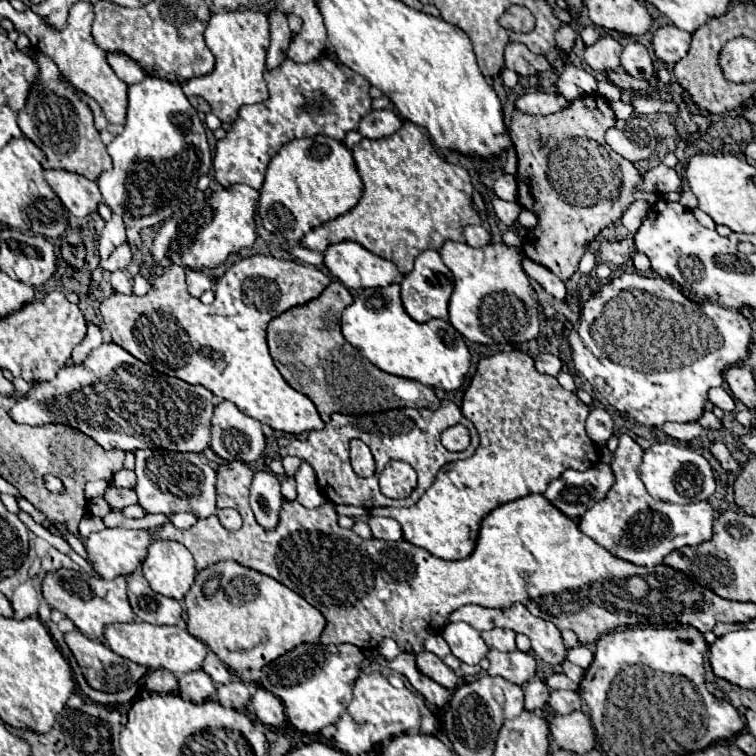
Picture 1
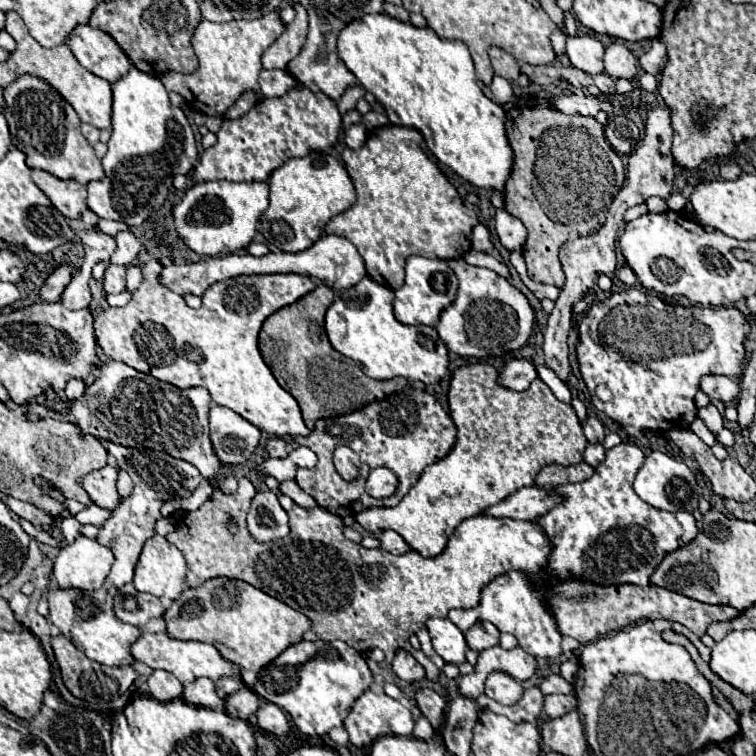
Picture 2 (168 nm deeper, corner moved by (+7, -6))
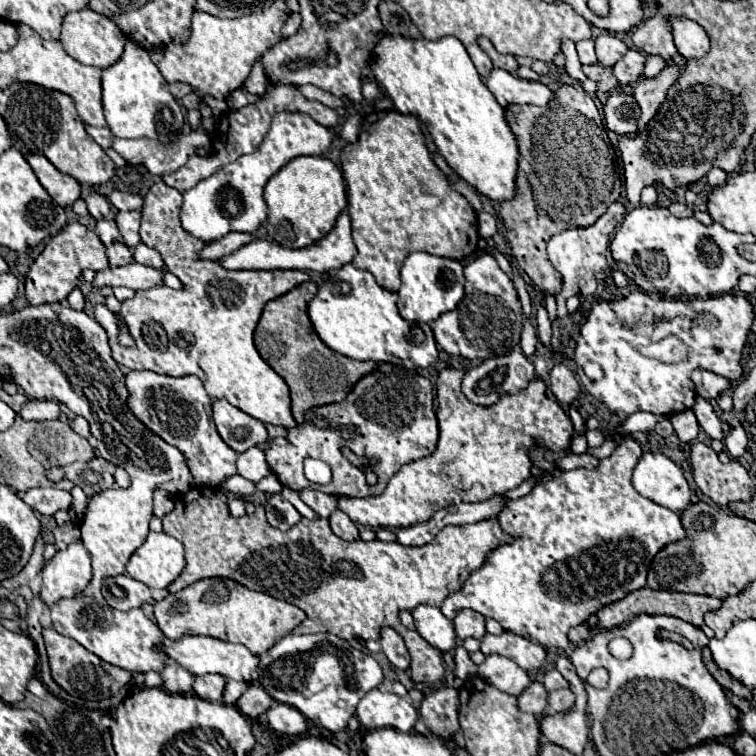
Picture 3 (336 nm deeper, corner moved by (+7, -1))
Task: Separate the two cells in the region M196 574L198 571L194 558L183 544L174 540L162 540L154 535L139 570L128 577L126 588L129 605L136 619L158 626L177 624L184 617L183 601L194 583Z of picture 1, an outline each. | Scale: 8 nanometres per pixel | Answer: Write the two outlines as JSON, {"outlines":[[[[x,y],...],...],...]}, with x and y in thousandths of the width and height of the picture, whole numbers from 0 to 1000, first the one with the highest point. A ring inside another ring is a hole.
{"outlines":[[[[208,708],[201,710],[184,754],[201,780],[238,798],[242,798],[262,759],[257,738],[242,720],[214,714]]],[[[187,754],[172,759],[168,770],[171,800],[183,821],[209,828],[231,827],[243,816],[243,800],[201,780]]]]}

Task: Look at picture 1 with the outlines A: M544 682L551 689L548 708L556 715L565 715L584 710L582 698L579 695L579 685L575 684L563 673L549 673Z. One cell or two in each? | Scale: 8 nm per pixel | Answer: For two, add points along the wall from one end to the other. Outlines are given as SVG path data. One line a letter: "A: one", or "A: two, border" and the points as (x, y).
A: two, border (551, 689), (571, 689), (578, 693)

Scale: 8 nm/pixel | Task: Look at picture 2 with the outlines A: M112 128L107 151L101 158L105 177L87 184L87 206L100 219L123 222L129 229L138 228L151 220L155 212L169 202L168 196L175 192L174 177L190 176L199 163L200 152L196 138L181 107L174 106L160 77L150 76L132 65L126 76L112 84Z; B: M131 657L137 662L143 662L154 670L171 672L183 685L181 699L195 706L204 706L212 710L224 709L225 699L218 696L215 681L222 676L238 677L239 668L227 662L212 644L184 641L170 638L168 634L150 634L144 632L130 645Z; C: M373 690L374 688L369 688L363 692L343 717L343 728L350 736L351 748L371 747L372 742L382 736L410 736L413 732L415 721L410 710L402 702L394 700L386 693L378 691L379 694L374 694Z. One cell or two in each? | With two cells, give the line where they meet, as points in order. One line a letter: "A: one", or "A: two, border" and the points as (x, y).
A: one
B: two, border (214, 681), (210, 677), (201, 676), (183, 685)
C: one

